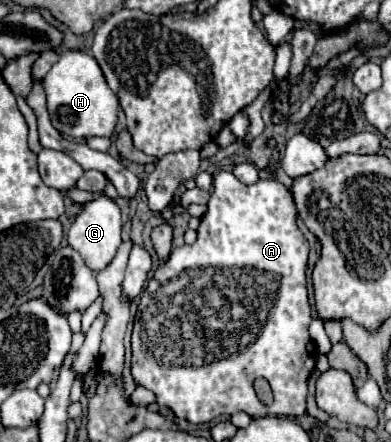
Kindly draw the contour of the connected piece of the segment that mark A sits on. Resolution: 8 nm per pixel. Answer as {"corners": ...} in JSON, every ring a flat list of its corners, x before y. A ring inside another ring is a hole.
{"corners":[[216,172,214,174,214,192,208,202,206,214,200,218,198,238,194,244,174,248,166,264,162,264,152,280,148,282,146,290,142,292,142,300,138,304,138,312,134,318,134,332,132,332,132,376,138,384,152,390,156,394,156,402,160,406,170,408,178,418,188,420,192,424,202,424,218,418,220,414,236,414,246,412,252,418,258,416,302,416,306,412,306,394,308,394,308,378,316,366,316,344,308,334,308,326,312,322,312,312,308,304,308,290,306,290,306,266,308,266,308,240,304,238,302,230,298,228,298,212,294,206,292,192,276,182,276,180,258,180,256,184,240,182,232,172],[266,378,274,392,272,406,262,404,254,392,254,380]]}

